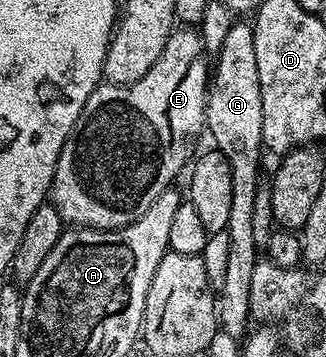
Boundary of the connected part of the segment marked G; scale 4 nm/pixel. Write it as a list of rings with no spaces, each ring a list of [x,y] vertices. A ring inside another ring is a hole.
[[[236,22],[232,30],[228,30],[228,38],[224,38],[224,46],[216,54],[212,64],[212,75],[208,80],[206,93],[206,123],[205,131],[210,132],[214,139],[213,147],[224,154],[228,166],[232,170],[232,210],[228,214],[228,226],[225,234],[229,238],[228,270],[224,274],[224,282],[216,296],[218,309],[218,327],[223,333],[242,338],[247,335],[252,324],[250,307],[248,306],[248,289],[252,287],[252,270],[260,256],[260,246],[256,238],[252,238],[252,206],[256,202],[256,190],[260,187],[258,166],[262,162],[262,99],[260,98],[260,70],[256,70],[256,50],[254,49],[254,30],[249,23]]]

